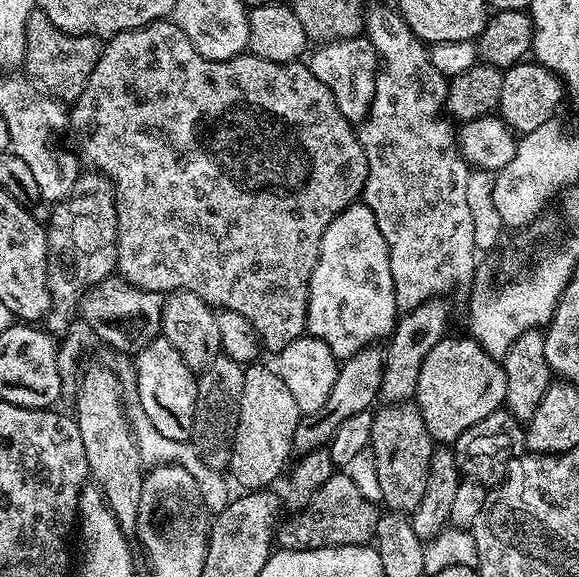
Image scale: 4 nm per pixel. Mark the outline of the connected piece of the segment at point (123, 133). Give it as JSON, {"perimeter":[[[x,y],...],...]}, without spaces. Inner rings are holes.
{"perimeter":[[[174,21],[147,23],[132,31],[112,35],[100,50],[99,60],[81,93],[69,111],[69,127],[75,130],[74,150],[88,168],[107,176],[115,185],[117,205],[117,271],[134,287],[146,291],[197,293],[212,309],[241,313],[259,334],[259,342],[271,353],[277,353],[299,338],[307,329],[309,281],[317,265],[321,237],[325,229],[349,204],[362,196],[367,180],[367,162],[359,144],[356,128],[343,116],[333,101],[333,93],[317,77],[306,62],[274,63],[250,53],[236,59],[213,61],[201,57],[195,46]]]}

